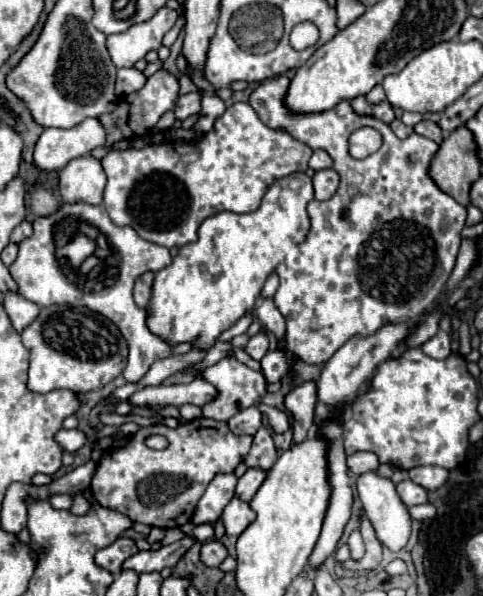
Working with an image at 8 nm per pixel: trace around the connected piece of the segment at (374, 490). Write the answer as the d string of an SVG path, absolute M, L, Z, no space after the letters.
M365 472L357 478L357 492L359 492L359 498L363 502L365 514L377 532L379 542L393 552L401 550L407 544L409 534L411 534L411 516L409 516L407 508L403 506L401 498L397 496L395 484L389 478L379 476L377 472Z

